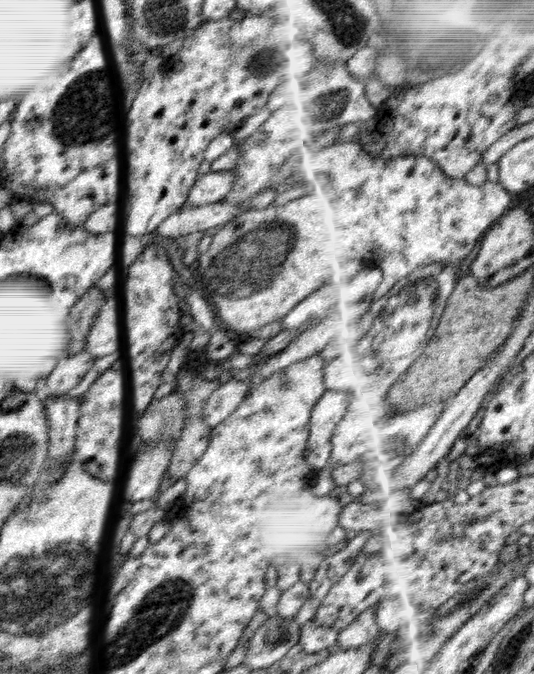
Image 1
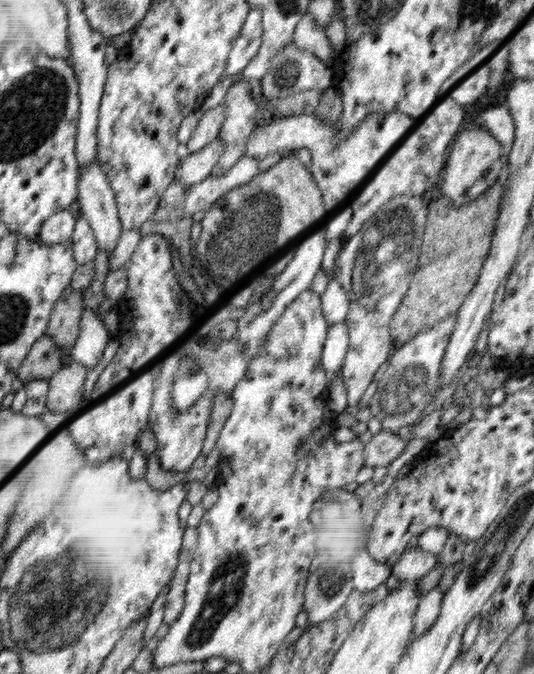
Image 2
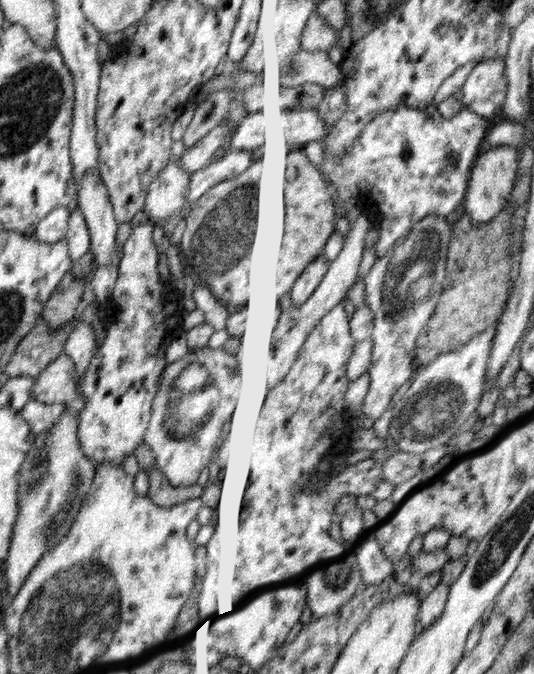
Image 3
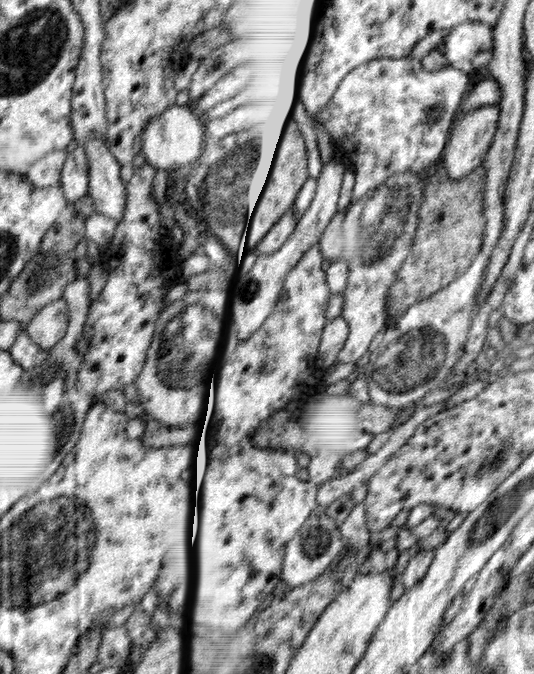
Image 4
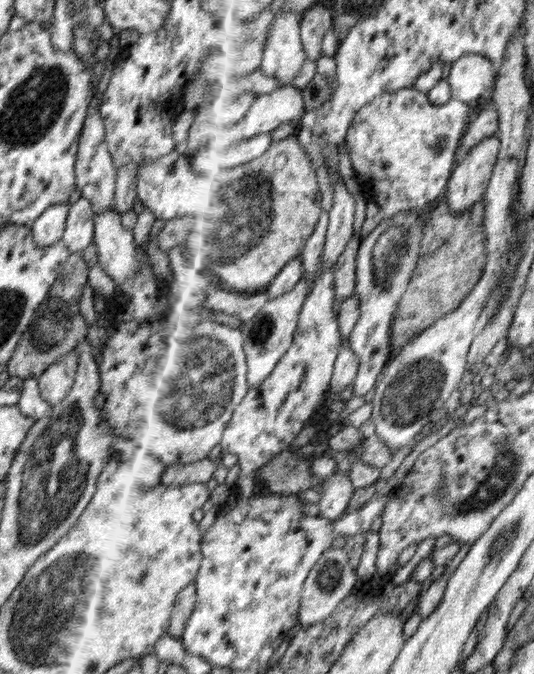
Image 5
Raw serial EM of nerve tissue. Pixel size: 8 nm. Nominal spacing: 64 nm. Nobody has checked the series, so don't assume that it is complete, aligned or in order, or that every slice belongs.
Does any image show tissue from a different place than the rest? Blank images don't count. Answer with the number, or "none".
none

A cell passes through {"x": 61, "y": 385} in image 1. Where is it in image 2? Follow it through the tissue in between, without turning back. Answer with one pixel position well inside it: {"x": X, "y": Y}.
{"x": 66, "y": 389}

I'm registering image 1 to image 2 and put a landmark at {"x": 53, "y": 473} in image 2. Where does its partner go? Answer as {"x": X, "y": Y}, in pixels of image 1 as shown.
{"x": 55, "y": 472}

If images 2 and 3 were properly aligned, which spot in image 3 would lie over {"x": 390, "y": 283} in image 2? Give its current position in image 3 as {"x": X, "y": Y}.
{"x": 418, "y": 303}

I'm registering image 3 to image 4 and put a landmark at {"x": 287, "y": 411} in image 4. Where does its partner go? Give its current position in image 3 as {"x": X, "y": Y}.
{"x": 313, "y": 464}

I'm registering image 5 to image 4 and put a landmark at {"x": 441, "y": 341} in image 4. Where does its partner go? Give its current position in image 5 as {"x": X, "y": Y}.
{"x": 439, "y": 372}

